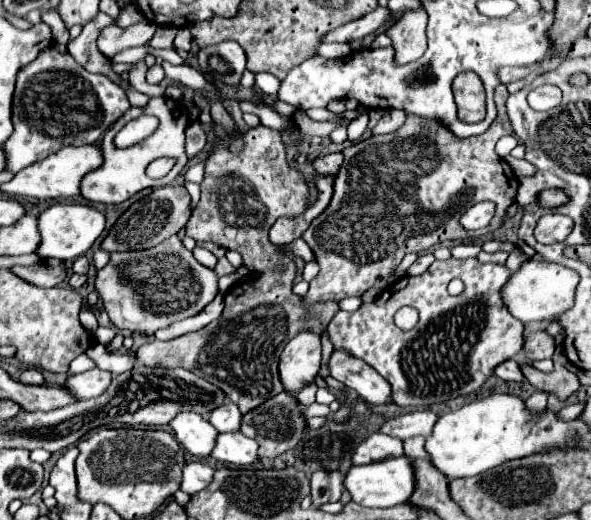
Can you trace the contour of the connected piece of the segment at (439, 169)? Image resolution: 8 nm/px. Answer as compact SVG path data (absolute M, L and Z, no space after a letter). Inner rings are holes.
M506 85L496 89L496 107L498 117L492 123L488 133L478 137L468 137L460 141L456 135L448 133L442 125L420 121L420 117L406 117L402 129L392 135L378 135L370 137L362 143L350 145L344 149L344 165L334 179L334 195L328 205L306 229L302 239L310 245L316 263L320 265L320 273L314 281L310 281L308 293L304 297L306 307L314 307L316 303L326 301L342 301L344 297L362 297L364 291L370 287L384 289L384 281L392 267L396 267L406 253L422 253L436 243L442 241L466 241L476 239L486 233L496 231L502 226L502 217L506 209L514 203L518 179L510 165L500 159L494 151L494 145L500 137L512 133L512 125L506 115L506 99L508 99ZM478 201L494 201L495 214L484 229L466 231L460 227L458 219L462 213Z

